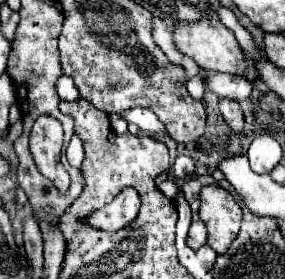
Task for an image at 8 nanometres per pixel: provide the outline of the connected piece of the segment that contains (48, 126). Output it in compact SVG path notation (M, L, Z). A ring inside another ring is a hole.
M42 115L35 121L31 131L31 153L35 157L37 169L59 189L69 189L69 173L59 163L59 153L63 145L63 129L57 119Z

